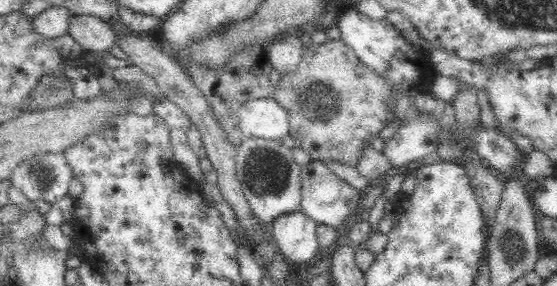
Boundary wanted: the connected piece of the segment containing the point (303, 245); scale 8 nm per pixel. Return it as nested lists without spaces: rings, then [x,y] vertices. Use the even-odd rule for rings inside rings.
[[[302,211],[276,218],[271,230],[280,252],[299,269],[311,265],[310,260],[322,253],[316,236],[316,221]]]

